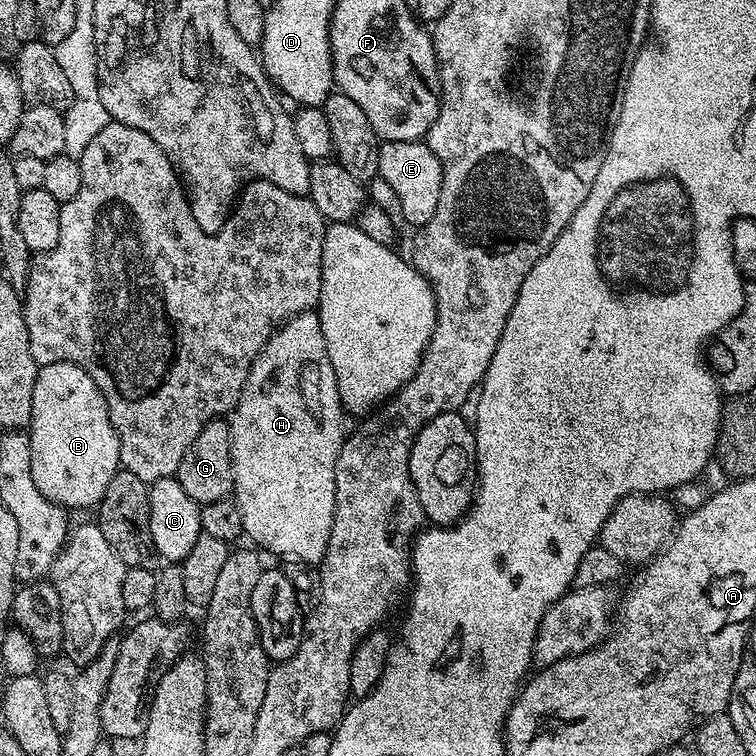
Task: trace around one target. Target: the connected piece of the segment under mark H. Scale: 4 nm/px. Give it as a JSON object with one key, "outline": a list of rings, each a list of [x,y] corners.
{"outline":[[[319,311],[289,316],[253,360],[242,394],[230,413],[232,496],[242,514],[244,536],[252,539],[257,549],[305,566],[319,565],[324,559],[336,509],[336,463],[346,435],[344,419]]]}

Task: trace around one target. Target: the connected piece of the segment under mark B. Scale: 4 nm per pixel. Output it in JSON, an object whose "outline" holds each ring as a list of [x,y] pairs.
{"outline":[[[70,362],[43,365],[36,373],[34,406],[26,431],[30,442],[30,474],[34,474],[34,486],[42,490],[46,499],[69,510],[99,505],[106,486],[110,486],[110,478],[121,471],[120,439],[110,422],[106,398],[102,398],[102,390],[98,390],[94,378]]]}

